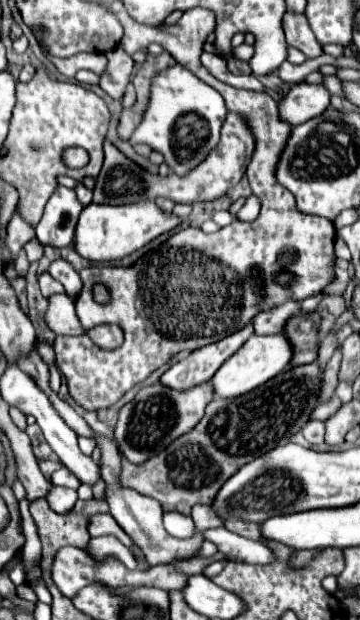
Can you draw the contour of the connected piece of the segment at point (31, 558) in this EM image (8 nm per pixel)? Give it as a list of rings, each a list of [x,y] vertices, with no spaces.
[[[28,499],[20,501],[20,513],[22,513],[22,521],[24,521],[24,531],[26,531],[26,545],[22,549],[22,559],[26,561],[26,571],[30,571],[38,563],[42,551],[40,551],[40,539],[36,533],[34,519],[28,511]]]

